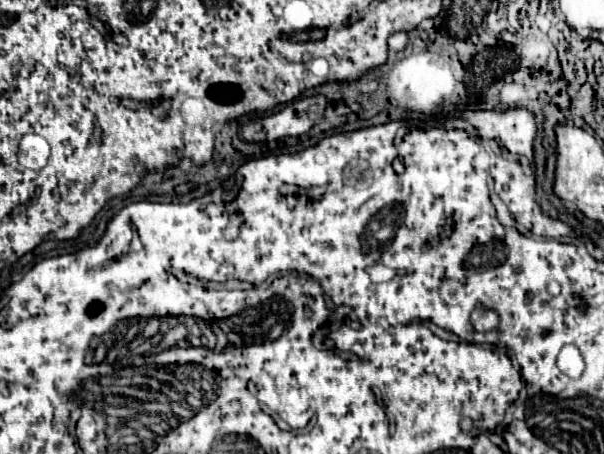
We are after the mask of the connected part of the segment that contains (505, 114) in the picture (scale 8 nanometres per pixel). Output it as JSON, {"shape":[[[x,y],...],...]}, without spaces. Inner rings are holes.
{"shape":[[[525,107],[505,111],[465,111],[471,125],[481,133],[483,139],[499,139],[501,145],[515,155],[515,159],[533,159],[533,141],[537,125],[529,119],[533,115]]]}

